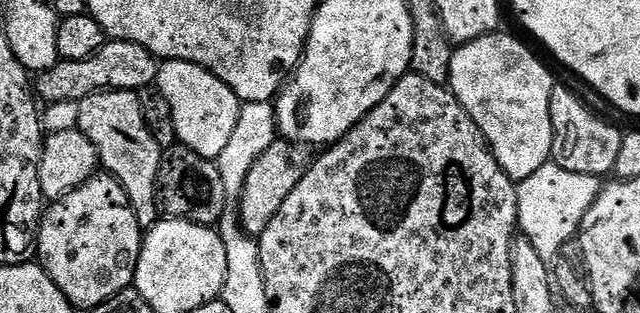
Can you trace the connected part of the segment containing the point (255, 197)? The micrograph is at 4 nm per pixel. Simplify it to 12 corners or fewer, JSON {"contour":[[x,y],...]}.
{"contour":[[278,138],[247,173],[241,226],[259,238],[299,186],[308,151]]}

